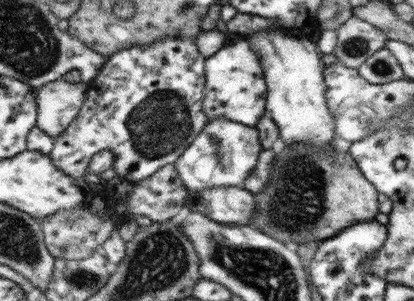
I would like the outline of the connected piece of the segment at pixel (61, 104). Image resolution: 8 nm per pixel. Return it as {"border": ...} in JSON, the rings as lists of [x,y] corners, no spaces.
{"border":[[[64,79],[49,82],[37,90],[37,125],[51,138],[60,137],[76,120],[84,106],[90,84],[71,84]]]}

